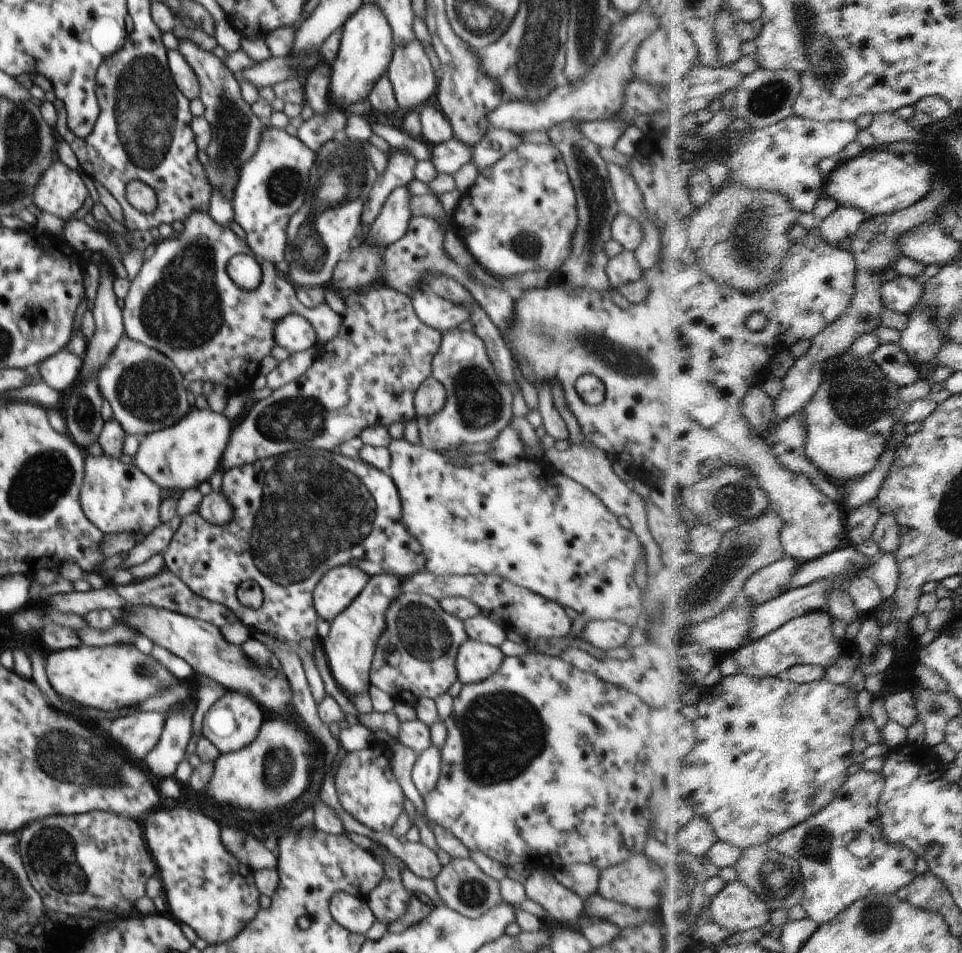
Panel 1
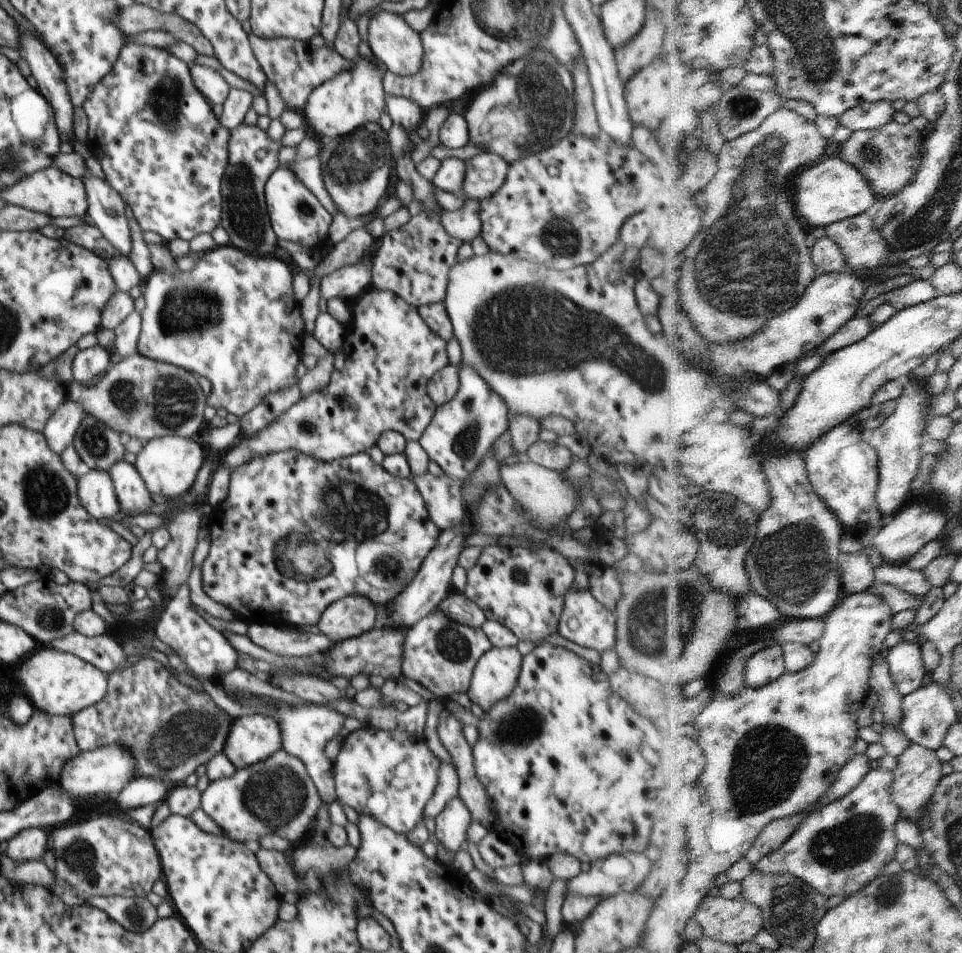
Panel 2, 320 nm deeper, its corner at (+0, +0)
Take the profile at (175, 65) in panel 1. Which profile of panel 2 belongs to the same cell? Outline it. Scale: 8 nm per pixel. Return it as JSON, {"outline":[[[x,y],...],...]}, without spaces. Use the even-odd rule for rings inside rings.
{"outline":[[[192,63],[189,69],[196,90],[210,102],[216,118],[220,118],[220,114],[223,113],[224,102],[228,98],[228,92],[230,92],[226,80],[222,78],[220,72],[208,66]]]}

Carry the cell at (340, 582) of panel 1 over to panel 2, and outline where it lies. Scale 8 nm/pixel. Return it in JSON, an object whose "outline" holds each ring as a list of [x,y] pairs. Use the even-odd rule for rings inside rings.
{"outline":[[[360,594],[344,596],[324,610],[318,628],[333,642],[355,638],[376,628],[380,606]]]}

